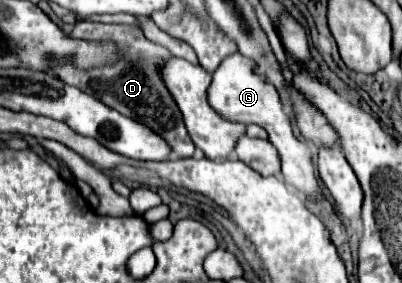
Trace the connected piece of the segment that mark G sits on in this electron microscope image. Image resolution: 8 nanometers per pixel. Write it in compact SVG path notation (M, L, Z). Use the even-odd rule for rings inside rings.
M238 52L234 56L226 56L220 62L220 68L212 74L212 86L208 90L208 100L212 108L226 120L262 126L270 134L270 142L276 146L280 154L282 174L284 174L286 184L296 188L310 202L324 200L308 144L294 136L292 120L280 104L280 94L262 76L256 76L256 72L252 72L252 60L244 60L244 56L240 56Z

